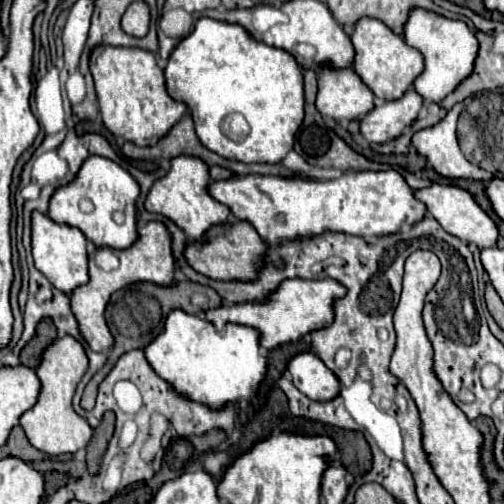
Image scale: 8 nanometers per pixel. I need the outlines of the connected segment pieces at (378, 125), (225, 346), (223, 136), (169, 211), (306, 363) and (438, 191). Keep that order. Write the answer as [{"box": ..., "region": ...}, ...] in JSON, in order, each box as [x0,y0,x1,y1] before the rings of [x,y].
[{"box":[361,89,423,143],"region":[[[409,89],[401,99],[377,105],[361,119],[361,133],[369,143],[387,143],[403,133],[423,107],[423,97]]]},{"box":[143,309,267,411],"region":[[[175,309],[167,315],[163,331],[143,349],[149,365],[153,371],[165,379],[175,393],[185,397],[187,401],[197,401],[201,405],[207,405],[213,411],[223,409],[227,403],[239,403],[239,401],[249,401],[259,393],[261,383],[265,381],[267,375],[267,359],[259,353],[259,333],[253,327],[245,325],[233,325],[227,323],[223,333],[217,333],[213,323],[207,319],[201,319],[197,315],[189,315],[181,309]]]},{"box":[165,19,303,163],"region":[[[199,19],[193,33],[171,53],[165,79],[169,95],[191,109],[201,143],[221,157],[243,163],[281,163],[293,149],[303,121],[303,71],[287,51],[255,41],[241,25]]]},{"box":[145,157,231,241],"region":[[[175,157],[171,161],[171,169],[169,173],[155,181],[147,199],[145,199],[145,209],[151,211],[151,213],[159,213],[159,215],[165,215],[167,219],[175,221],[191,241],[199,241],[203,239],[203,235],[215,227],[215,225],[225,225],[231,211],[227,205],[221,205],[219,201],[215,201],[207,187],[209,187],[209,167],[207,163],[203,163],[201,159],[197,157]]]},{"box":[287,353,341,401],"region":[[[313,353],[293,357],[287,371],[293,377],[293,385],[313,401],[333,401],[341,393],[337,375]]]},{"box":[415,183,499,247],"region":[[[433,183],[427,189],[415,191],[415,197],[427,205],[427,211],[441,223],[441,227],[447,233],[461,237],[465,243],[477,243],[479,247],[493,247],[497,243],[499,229],[497,229],[495,221],[477,205],[477,201],[473,199],[473,195],[469,191],[455,187],[455,185]]]}]

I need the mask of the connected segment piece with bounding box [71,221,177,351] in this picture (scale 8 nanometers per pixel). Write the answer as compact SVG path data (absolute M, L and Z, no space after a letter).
M153 221L153 223L147 223L145 227L139 229L139 241L133 243L129 249L123 249L123 251L117 251L117 257L121 261L121 265L113 271L103 271L95 265L95 259L93 255L89 257L89 283L87 285L81 285L77 287L73 293L71 293L71 309L77 317L77 323L79 323L79 329L85 337L85 341L89 343L89 347L93 351L107 351L113 347L115 339L107 327L107 321L105 321L105 307L109 303L109 297L127 287L127 285L133 285L133 283L143 283L143 281L149 281L149 283L155 283L155 285L161 285L161 287L169 287L169 285L175 285L175 257L173 257L173 251L171 251L171 235L165 227L165 223L161 221Z

